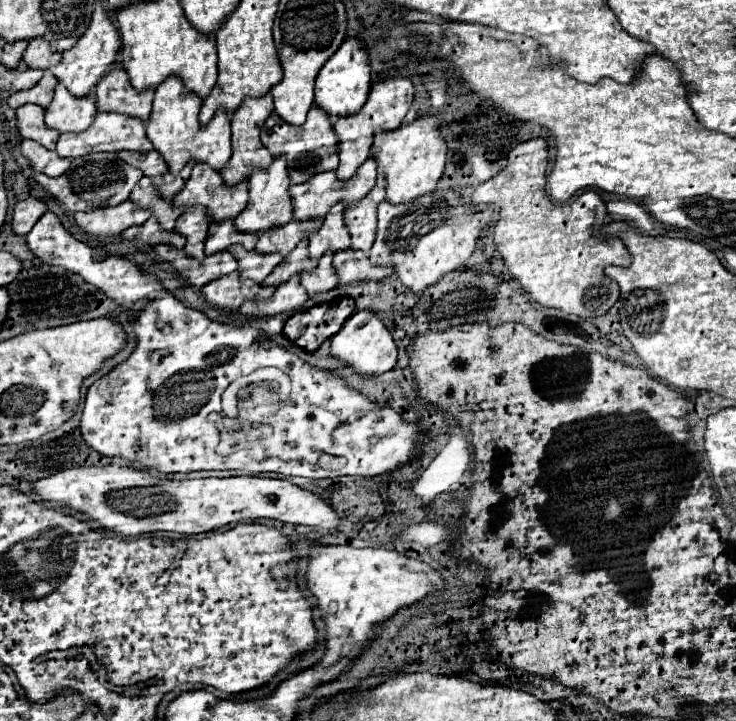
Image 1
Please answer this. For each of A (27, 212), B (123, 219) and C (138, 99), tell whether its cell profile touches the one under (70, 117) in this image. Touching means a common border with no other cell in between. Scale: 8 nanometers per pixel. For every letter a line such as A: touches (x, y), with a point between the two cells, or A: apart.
A: apart
B: apart
C: touches (94, 103)

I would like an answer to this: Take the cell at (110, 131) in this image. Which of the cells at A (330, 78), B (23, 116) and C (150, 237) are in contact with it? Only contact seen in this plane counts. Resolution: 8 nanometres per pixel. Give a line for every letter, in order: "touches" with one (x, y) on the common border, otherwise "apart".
A: apart
B: touches (56, 142)
C: apart

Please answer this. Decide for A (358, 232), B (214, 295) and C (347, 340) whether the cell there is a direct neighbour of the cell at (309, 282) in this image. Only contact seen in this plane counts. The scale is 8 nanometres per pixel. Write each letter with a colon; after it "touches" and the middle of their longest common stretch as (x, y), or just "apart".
A: apart
B: apart
C: apart

